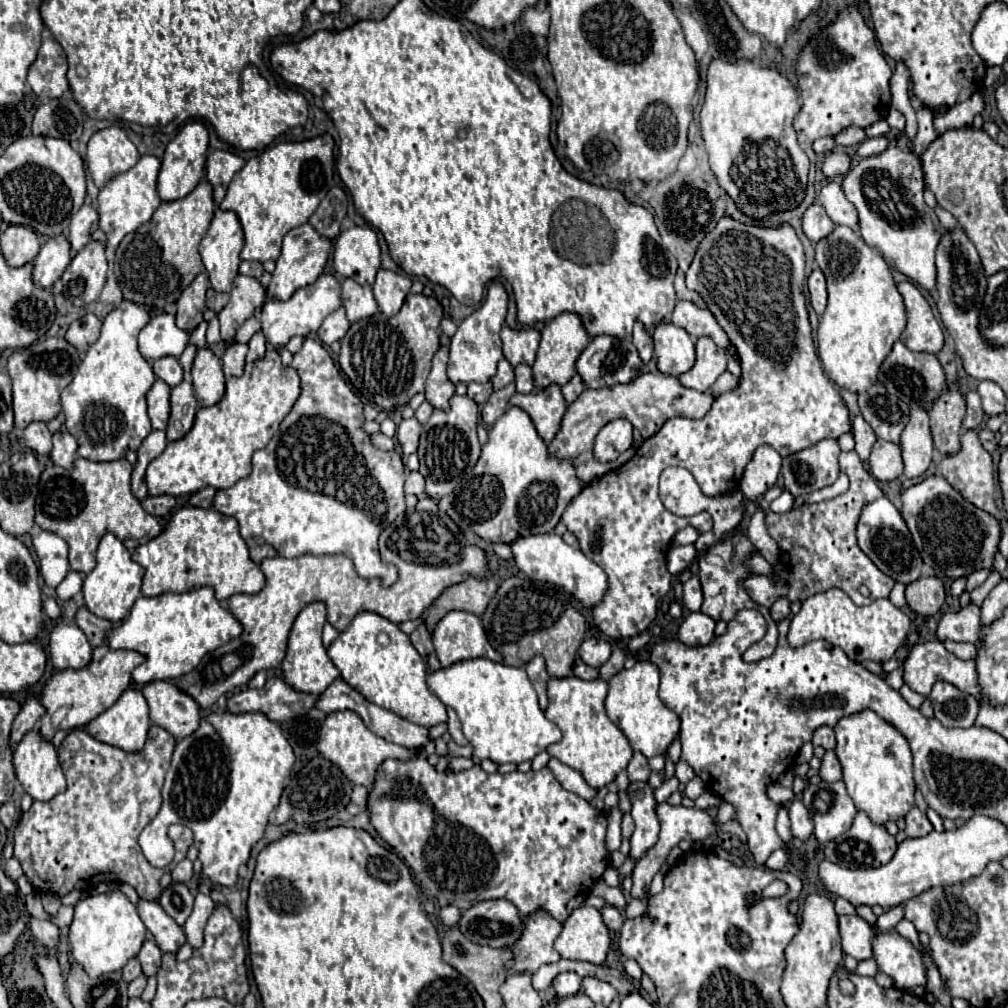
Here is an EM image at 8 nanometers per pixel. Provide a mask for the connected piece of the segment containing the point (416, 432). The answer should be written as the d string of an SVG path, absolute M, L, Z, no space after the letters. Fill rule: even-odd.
M416 418L402 420L398 430L396 430L396 442L400 444L400 450L404 456L410 456L418 448L418 438L420 438L420 422Z

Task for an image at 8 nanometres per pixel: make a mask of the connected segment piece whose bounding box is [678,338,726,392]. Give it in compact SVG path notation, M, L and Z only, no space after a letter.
M700 338L696 342L696 364L678 376L684 388L698 392L710 390L714 380L726 370L726 352L718 348L710 338Z

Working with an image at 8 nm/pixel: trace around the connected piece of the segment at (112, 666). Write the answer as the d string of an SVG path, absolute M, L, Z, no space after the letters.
M106 644L94 650L92 662L90 666L82 668L82 670L68 670L68 672L54 672L50 674L50 678L44 682L42 692L40 692L40 702L46 708L46 714L42 716L42 724L40 724L40 734L42 738L50 740L54 730L50 728L50 718L58 708L70 706L70 712L66 714L66 718L60 724L60 730L74 730L78 726L86 726L90 720L94 720L96 716L100 716L104 710L108 710L118 698L120 694L128 688L130 684L130 674L132 670L144 662L144 656L132 650L110 650Z

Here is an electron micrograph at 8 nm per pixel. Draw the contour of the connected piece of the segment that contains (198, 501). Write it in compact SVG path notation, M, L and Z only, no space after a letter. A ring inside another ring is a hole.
M204 488L200 492L196 492L192 498L190 498L190 504L192 506L200 506L200 508L210 508L212 502L214 502L214 496L216 496L216 488Z

